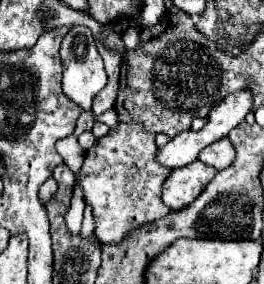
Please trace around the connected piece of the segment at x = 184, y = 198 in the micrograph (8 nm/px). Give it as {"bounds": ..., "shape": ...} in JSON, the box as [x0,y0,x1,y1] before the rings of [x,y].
{"bounds":[163,160,215,210],"shape":[[[199,160],[173,170],[163,182],[163,204],[169,206],[171,210],[181,210],[183,206],[189,206],[199,196],[199,192],[203,192],[203,188],[215,174],[215,170],[207,168]]]}

